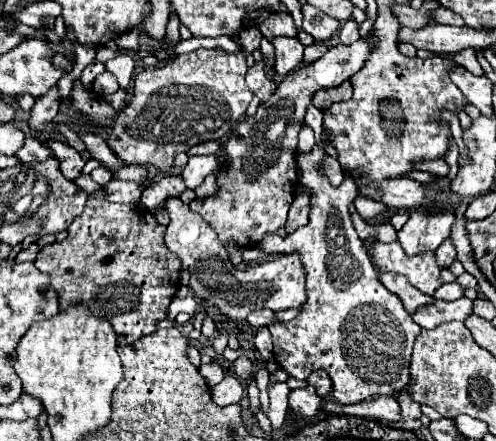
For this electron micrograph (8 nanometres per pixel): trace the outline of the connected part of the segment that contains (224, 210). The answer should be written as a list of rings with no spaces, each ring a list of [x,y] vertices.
[[[366,34],[364,38],[360,38],[360,40],[356,40],[348,46],[344,46],[344,44],[332,46],[314,64],[296,68],[296,70],[292,70],[292,74],[288,74],[280,80],[276,92],[268,100],[268,102],[278,102],[278,104],[270,104],[270,106],[260,104],[254,116],[244,118],[238,124],[236,132],[232,134],[232,138],[224,146],[224,152],[230,156],[232,164],[230,164],[226,174],[216,174],[216,180],[218,180],[218,186],[220,186],[218,194],[208,196],[208,198],[196,198],[190,204],[190,208],[194,212],[198,212],[218,232],[218,240],[222,244],[234,240],[236,244],[246,248],[246,240],[256,244],[268,232],[286,236],[286,230],[284,230],[286,214],[288,214],[288,208],[290,208],[292,200],[296,198],[296,184],[298,184],[296,182],[296,178],[298,178],[298,174],[296,174],[296,144],[298,144],[298,132],[300,132],[300,126],[302,126],[302,120],[304,120],[304,114],[306,114],[306,106],[312,102],[312,96],[314,96],[316,90],[334,88],[334,86],[342,84],[344,80],[348,80],[352,74],[356,74],[364,66],[368,54],[372,52],[372,46],[374,46],[372,34]]]

